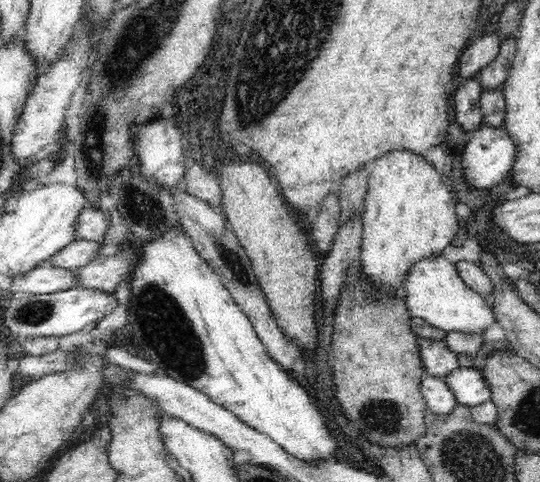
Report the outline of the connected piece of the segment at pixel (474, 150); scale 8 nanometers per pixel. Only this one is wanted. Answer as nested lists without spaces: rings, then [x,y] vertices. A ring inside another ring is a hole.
[[[482,121],[469,134],[469,140],[461,156],[463,178],[473,188],[480,188],[481,190],[492,188],[509,175],[515,160],[517,160],[518,152],[519,143],[505,127],[495,127],[495,125]]]

